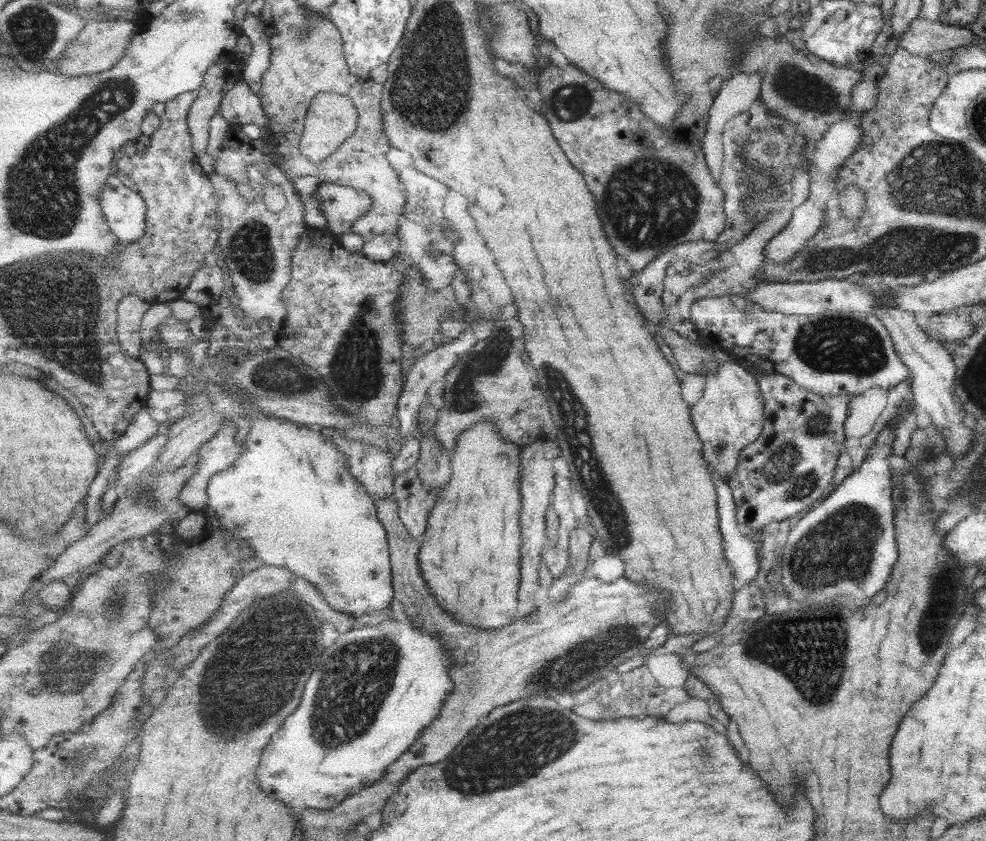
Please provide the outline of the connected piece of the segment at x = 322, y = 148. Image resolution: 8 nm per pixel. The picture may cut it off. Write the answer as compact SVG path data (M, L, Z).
M319 93L311 103L310 112L306 118L306 126L302 136L302 151L317 164L329 158L333 152L350 136L355 134L358 127L358 110L353 100L348 96L337 93Z

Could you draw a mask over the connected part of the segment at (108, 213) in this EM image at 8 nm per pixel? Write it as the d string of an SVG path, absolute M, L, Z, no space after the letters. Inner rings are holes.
M114 174L107 176L106 187L99 192L99 204L101 204L101 209L103 209L103 214L106 216L111 230L121 241L136 243L145 234L148 211L145 199L140 193L127 188Z

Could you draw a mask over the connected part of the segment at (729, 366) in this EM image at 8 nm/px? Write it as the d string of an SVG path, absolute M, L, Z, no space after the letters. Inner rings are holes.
M720 361L714 371L703 377L703 396L691 406L691 421L702 441L706 466L726 484L730 472L738 464L739 452L759 436L765 406L761 403L756 380L737 362Z

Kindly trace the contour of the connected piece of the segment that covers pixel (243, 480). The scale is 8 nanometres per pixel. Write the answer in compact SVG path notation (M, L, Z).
M244 404L243 420L250 427L248 439L243 444L243 453L235 464L232 464L227 470L215 474L211 478L208 486L209 502L203 510L211 517L212 524L218 528L224 528L234 532L238 541L247 541L255 551L257 557L263 559L267 565L277 565L292 570L296 576L304 578L310 584L317 588L319 594L333 610L346 613L353 618L361 618L362 616L389 608L395 600L394 591L394 572L392 571L392 560L390 559L390 539L387 529L383 527L378 516L378 505L376 500L370 495L364 484L351 472L350 461L343 452L339 452L339 448L333 444L322 431L315 431L308 426L299 425L284 419L273 417L273 415L265 415L261 413L256 406Z

